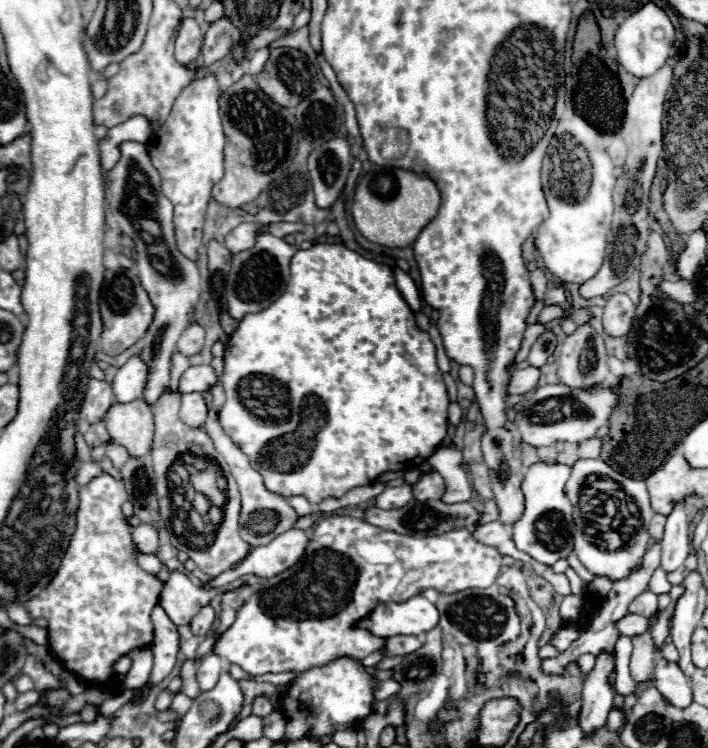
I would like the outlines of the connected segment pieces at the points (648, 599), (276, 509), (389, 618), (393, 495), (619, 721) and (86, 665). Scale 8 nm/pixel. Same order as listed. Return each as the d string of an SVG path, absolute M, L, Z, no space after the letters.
M644 590L642 594L638 594L634 600L632 600L632 604L630 604L630 612L634 612L634 614L640 614L640 616L652 616L652 614L656 614L656 606L658 606L658 596L654 594L654 592L650 592L650 590Z
M208 388L204 392L204 400L208 406L208 418L206 418L206 432L212 438L216 450L224 456L224 460L230 466L230 472L234 476L234 480L238 482L240 494L242 494L242 510L240 510L240 536L242 540L246 540L250 546L260 546L260 544L268 544L272 538L276 538L278 534L290 530L294 526L294 522L298 520L298 514L294 512L294 508L286 502L286 498L266 490L262 476L250 466L250 460L240 452L240 448L236 448L236 444L228 438L228 434L222 430L220 420L218 420L218 410L212 404L212 390Z
M412 596L406 602L378 604L374 610L354 622L354 628L364 628L378 638L390 638L398 634L418 636L438 624L438 610L432 602L420 596Z
M408 470L404 474L404 484L398 486L398 488L386 488L380 496L376 496L376 506L378 508L384 508L384 510L390 510L390 508L402 508L406 506L414 494L412 494L412 486L414 482L418 480L418 470Z
M620 706L620 708L612 708L610 714L608 714L608 728L616 732L616 730L624 724L624 720L626 720L626 712L624 712L624 708L622 708L622 706Z
M104 474L100 478L94 478L88 486L80 488L80 508L78 508L78 514L76 514L76 532L70 540L70 546L68 546L68 552L64 554L64 560L60 564L60 572L54 576L54 580L50 582L50 586L44 590L42 596L38 598L32 598L28 602L24 602L26 610L30 612L32 618L46 618L48 620L48 636L50 636L50 650L58 656L58 660L62 660L64 668L74 672L80 680L84 680L86 684L100 684L100 686L108 686L110 680L114 678L112 674L112 664L120 658L120 656L126 656L130 650L134 648L144 648L152 642L152 622L150 622L150 612L152 608L158 604L158 596L162 592L162 582L156 580L156 576L152 574L146 574L138 562L136 562L136 554L134 554L134 548L132 548L132 538L130 538L130 526L122 514L122 504L128 500L128 494L124 492L124 484L120 480L114 480L110 474Z

